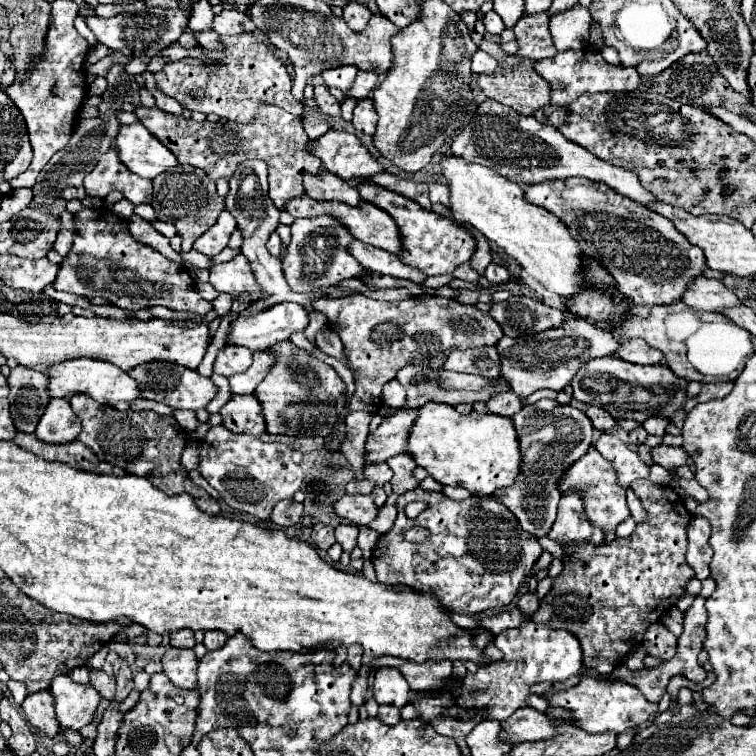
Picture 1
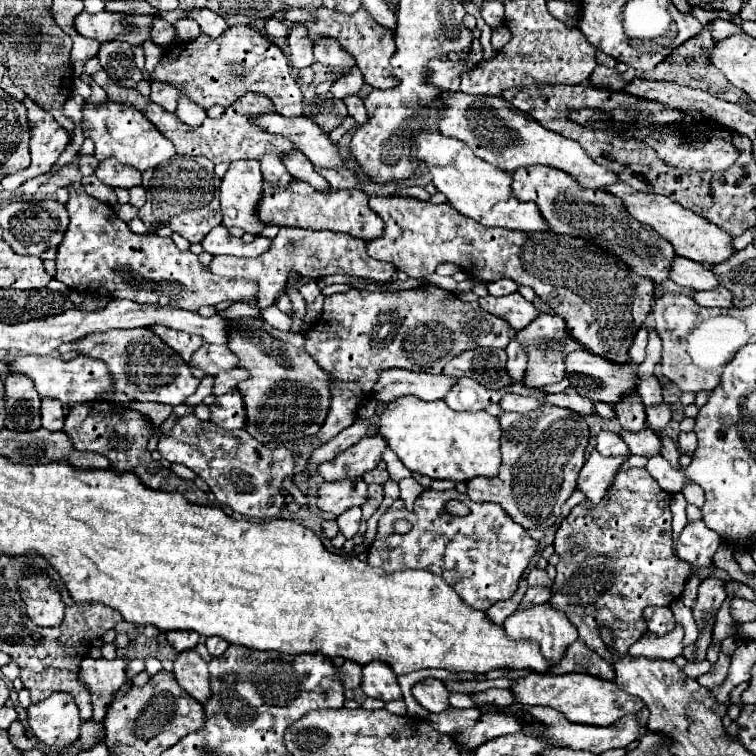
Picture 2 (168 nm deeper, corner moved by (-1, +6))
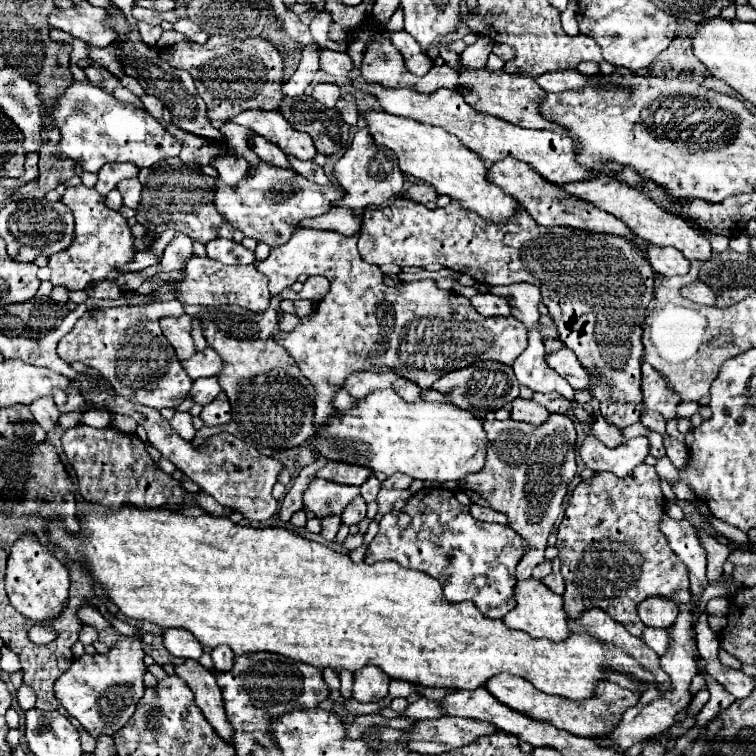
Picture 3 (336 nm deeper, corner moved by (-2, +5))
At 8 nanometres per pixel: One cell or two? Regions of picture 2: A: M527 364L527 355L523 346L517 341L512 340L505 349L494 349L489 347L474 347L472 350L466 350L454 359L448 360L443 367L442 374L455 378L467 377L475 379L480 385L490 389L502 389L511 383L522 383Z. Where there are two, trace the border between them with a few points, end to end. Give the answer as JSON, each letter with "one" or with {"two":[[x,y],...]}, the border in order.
{"A":{"two":[[505,349],[505,372],[512,382]]}}

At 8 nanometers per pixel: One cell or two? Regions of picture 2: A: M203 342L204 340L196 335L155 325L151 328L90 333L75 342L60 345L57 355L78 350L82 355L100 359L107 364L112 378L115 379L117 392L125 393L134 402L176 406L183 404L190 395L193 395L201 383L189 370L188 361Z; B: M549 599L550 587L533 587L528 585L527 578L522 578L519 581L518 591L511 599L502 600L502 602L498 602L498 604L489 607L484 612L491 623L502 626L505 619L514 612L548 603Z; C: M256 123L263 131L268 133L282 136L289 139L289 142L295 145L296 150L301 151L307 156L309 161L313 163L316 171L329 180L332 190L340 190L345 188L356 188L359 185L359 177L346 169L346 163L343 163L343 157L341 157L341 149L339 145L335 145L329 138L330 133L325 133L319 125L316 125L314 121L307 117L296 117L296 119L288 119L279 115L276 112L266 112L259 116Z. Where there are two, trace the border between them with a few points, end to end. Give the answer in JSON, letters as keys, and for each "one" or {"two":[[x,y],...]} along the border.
{"A":{"two":[[149,328],[168,345],[187,362]]},"B":{"two":[[529,585],[515,606],[516,611]]},"C":{"two":[[344,168],[338,170],[332,168],[316,169]]}}

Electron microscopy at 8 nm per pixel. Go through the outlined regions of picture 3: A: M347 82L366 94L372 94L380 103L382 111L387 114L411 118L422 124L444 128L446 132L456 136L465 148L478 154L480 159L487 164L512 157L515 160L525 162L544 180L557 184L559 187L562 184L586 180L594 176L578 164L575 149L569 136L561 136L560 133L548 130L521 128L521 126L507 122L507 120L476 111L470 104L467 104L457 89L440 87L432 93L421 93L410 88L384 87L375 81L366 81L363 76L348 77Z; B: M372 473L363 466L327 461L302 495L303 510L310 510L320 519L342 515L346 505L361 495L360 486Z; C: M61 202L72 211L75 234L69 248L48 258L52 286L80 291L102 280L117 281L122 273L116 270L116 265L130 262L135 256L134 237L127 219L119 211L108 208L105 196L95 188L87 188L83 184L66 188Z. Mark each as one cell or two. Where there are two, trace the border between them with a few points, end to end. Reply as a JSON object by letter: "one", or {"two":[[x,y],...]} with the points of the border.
{"A":"one","B":{"two":[[317,477],[338,483],[359,487]]},"C":"one"}

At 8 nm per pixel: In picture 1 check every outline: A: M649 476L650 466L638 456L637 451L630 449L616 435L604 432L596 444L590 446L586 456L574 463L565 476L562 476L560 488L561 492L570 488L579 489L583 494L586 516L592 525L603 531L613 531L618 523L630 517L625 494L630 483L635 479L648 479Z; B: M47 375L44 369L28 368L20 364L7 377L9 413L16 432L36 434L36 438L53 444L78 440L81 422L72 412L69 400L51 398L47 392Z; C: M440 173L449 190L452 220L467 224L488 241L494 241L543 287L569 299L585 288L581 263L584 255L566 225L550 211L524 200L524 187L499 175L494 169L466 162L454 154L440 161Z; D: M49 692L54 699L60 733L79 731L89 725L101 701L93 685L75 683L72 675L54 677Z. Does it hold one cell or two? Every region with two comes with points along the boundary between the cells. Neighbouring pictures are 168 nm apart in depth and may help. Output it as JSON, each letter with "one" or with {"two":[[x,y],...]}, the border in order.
{"A":{"two":[[593,445],[610,464],[614,471],[615,481],[624,492]]},"B":{"two":[[50,397],[35,426],[35,433]]},"C":"one","D":"one"}

